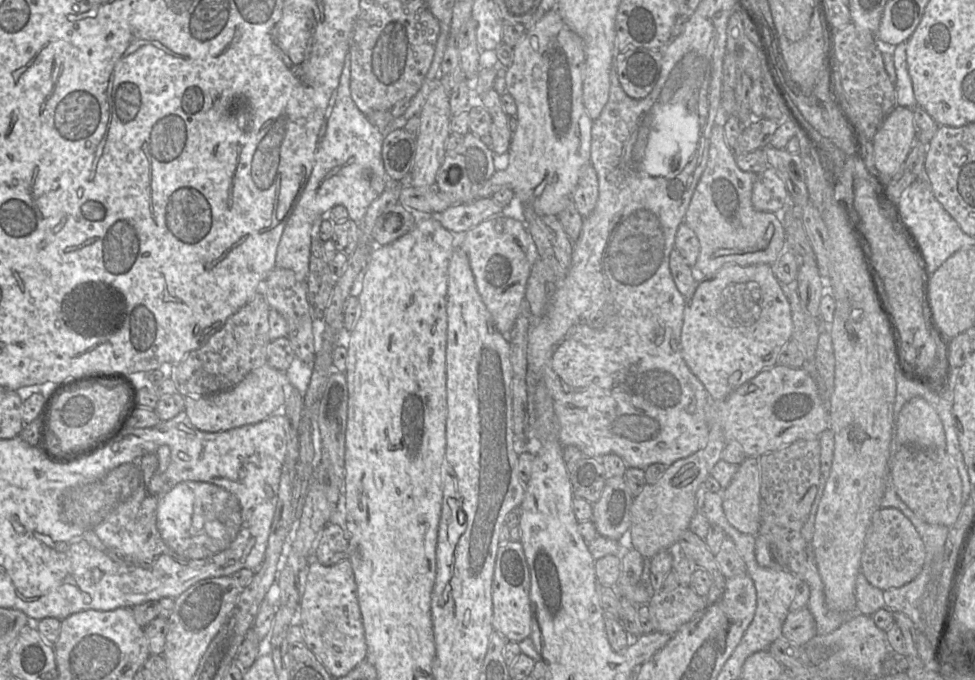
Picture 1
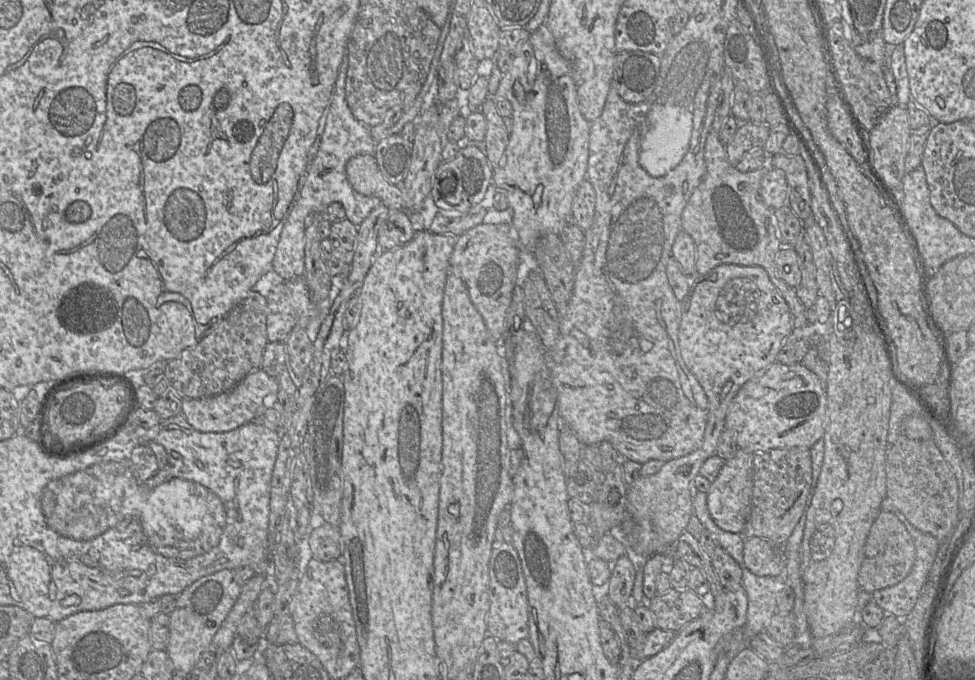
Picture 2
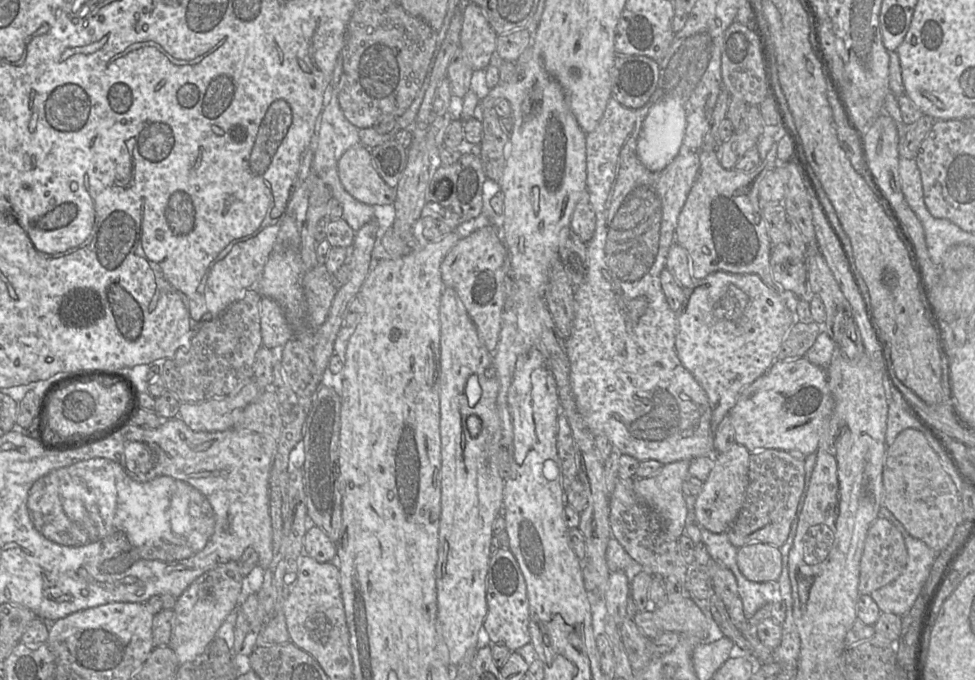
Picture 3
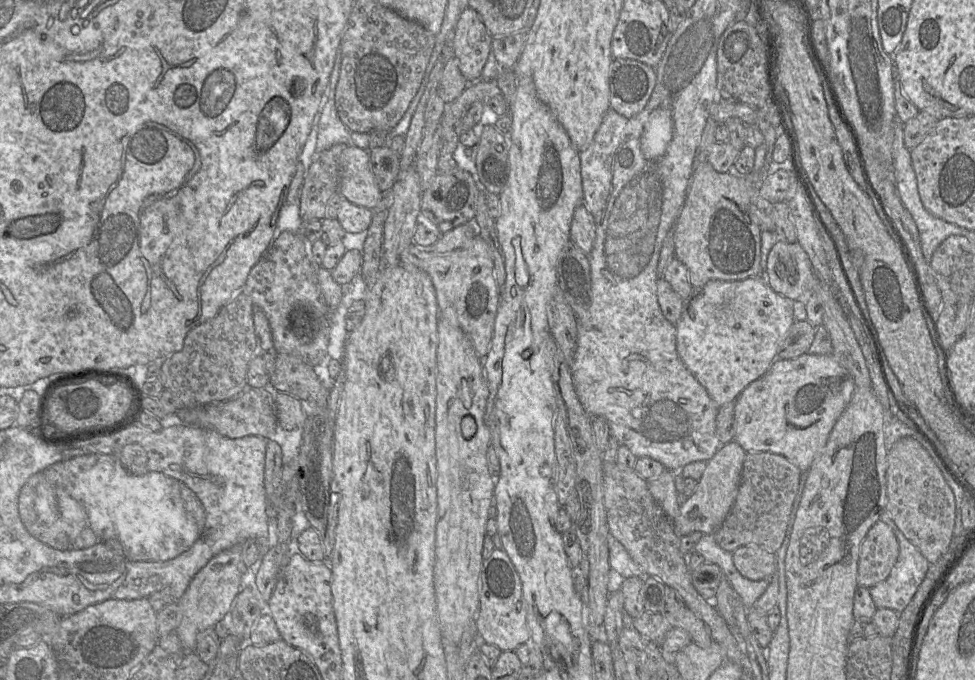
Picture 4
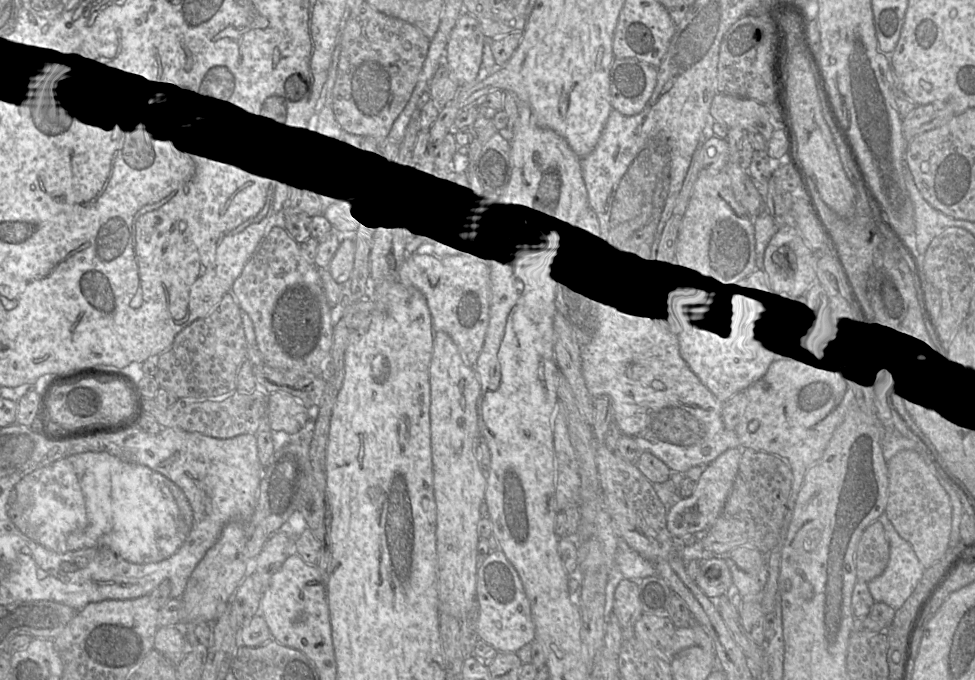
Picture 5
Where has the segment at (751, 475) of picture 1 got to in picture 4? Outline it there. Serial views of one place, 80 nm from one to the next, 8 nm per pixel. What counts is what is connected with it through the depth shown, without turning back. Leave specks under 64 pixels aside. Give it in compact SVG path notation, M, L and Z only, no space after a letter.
M732 441L721 446L707 462L694 494L680 505L679 514L673 520L676 535L689 536L693 532L714 534L722 525L735 502L746 453L736 441Z

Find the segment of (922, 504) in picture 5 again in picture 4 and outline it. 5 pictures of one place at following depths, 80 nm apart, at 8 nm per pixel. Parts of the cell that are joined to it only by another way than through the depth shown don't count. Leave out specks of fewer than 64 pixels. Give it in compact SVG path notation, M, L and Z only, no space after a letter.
M900 438L888 450L886 488L886 511L927 561L935 563L947 551L952 539L955 498L941 470L916 439Z

